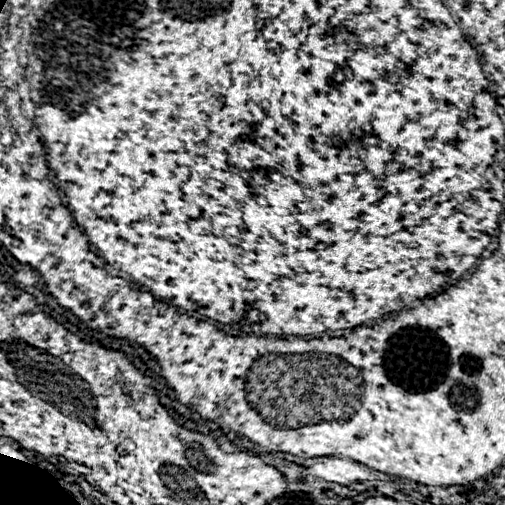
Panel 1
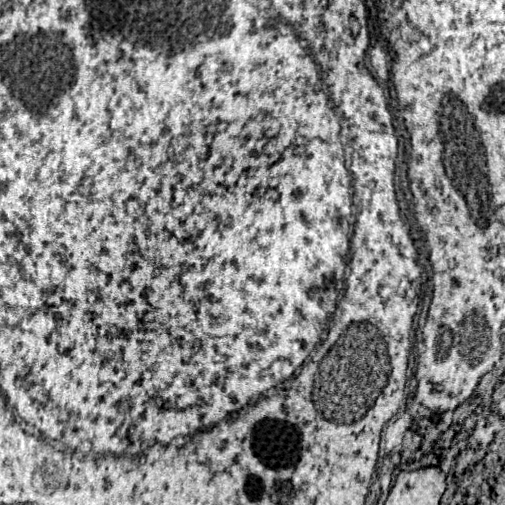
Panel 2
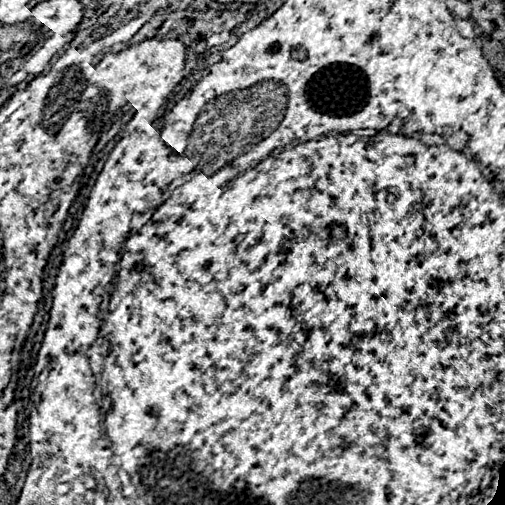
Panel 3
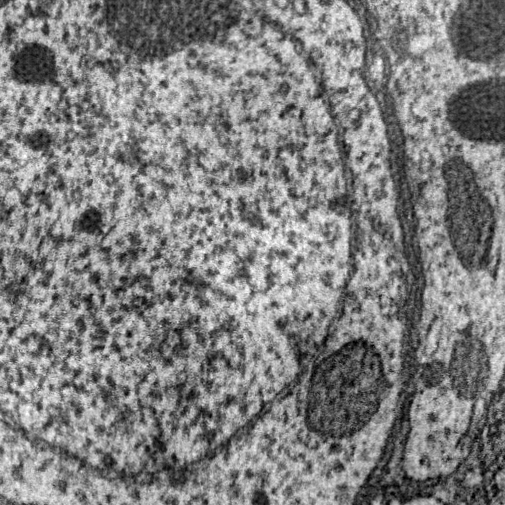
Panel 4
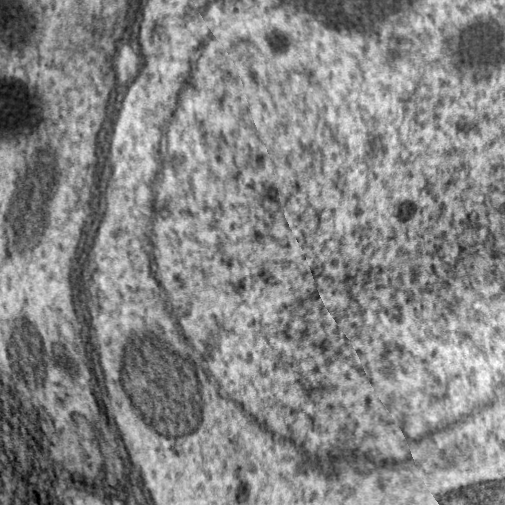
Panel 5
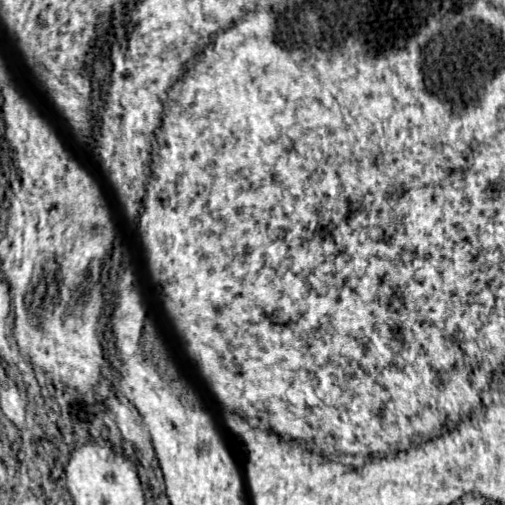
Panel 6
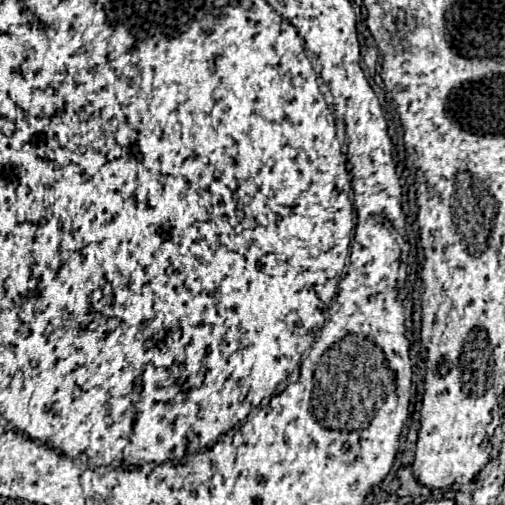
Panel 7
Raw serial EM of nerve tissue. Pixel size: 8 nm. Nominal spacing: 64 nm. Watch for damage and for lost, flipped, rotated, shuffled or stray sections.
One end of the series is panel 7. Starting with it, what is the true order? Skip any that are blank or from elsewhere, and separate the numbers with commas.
7, 4, 5, 2, 1, 6, 3

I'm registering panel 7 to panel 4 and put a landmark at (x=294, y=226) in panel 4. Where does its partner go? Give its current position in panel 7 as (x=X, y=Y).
(x=290, y=224)

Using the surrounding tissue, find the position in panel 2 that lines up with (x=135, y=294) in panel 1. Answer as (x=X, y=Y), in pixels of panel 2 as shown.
(x=352, y=154)

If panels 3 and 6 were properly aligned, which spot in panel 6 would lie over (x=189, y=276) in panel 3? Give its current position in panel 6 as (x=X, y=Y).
(x=210, y=221)

